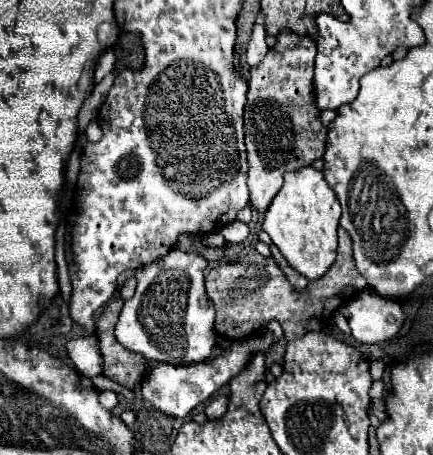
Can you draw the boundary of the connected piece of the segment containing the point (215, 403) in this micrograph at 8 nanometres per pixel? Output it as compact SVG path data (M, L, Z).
M218 396L214 398L206 408L204 408L204 414L208 420L212 418L220 418L224 412L226 412L226 404L228 404L228 398L226 396Z

